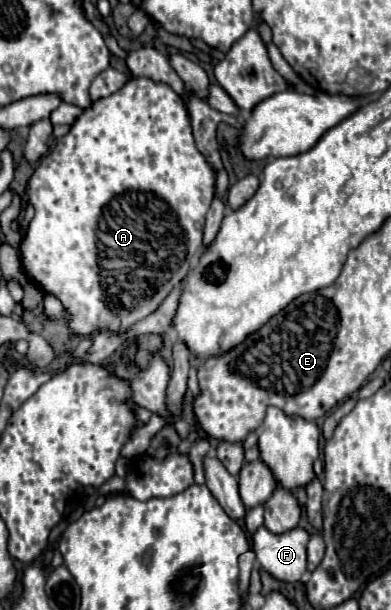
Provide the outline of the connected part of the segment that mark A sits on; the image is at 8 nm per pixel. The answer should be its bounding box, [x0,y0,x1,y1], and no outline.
[21,77,215,335]

